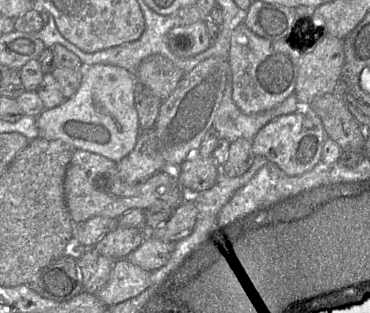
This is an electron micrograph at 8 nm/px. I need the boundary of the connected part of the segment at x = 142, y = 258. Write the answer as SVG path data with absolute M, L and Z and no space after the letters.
M149 232L141 245L131 252L127 259L140 268L151 272L159 269L168 261L174 244L161 241Z

